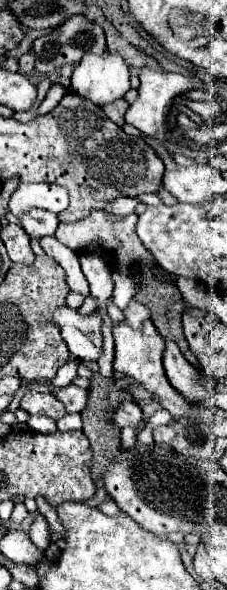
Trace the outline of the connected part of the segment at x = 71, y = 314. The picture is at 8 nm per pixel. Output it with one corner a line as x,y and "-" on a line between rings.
60,305
52,313
52,323
60,329
62,339
74,357
96,361
102,355
102,315
98,311
80,315
78,309

